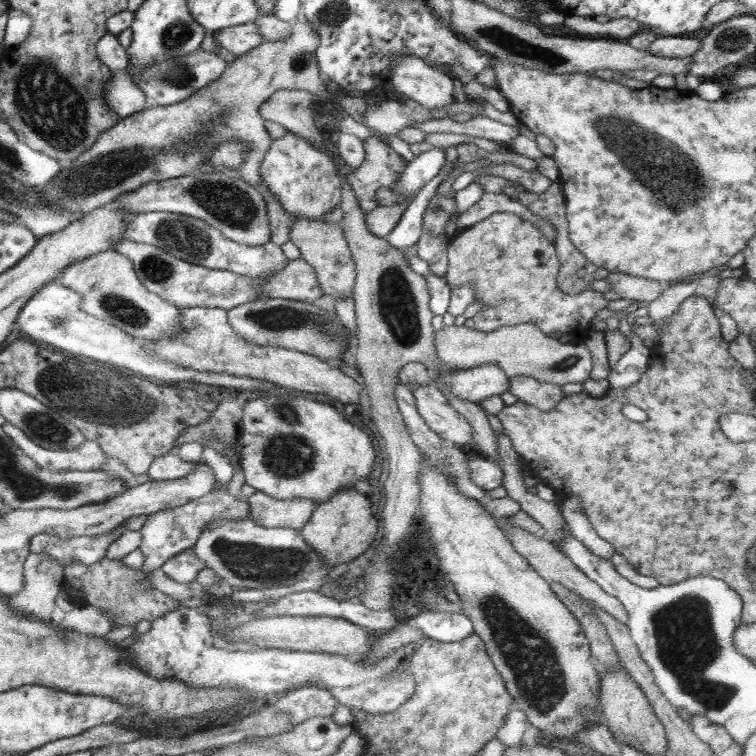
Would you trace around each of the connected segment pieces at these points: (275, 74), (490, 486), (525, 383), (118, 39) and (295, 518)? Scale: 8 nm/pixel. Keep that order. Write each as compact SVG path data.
M299 16L292 25L291 35L286 40L263 41L258 48L249 50L242 56L236 56L234 61L227 65L222 76L219 76L186 100L166 106L150 105L140 112L120 118L112 128L105 130L86 152L80 154L70 165L63 166L62 170L49 183L41 186L46 203L86 215L97 207L116 202L120 194L136 191L145 182L178 178L184 174L193 174L203 170L207 166L207 156L220 144L240 141L245 144L247 155L239 170L237 170L238 174L236 176L249 182L258 192L262 193L267 206L270 240L279 247L283 246L283 244L289 242L290 230L292 230L294 220L300 220L301 218L294 217L290 215L290 212L286 212L286 209L278 202L276 194L270 193L267 184L261 179L260 165L273 139L264 127L265 118L260 116L260 106L271 97L273 92L280 89L304 89L312 94L316 102L334 100L339 104L338 108L350 114L356 122L363 122L363 116L368 107L365 103L365 94L339 93L334 94L336 99L332 98L332 94L326 89L327 82L319 70L317 56L315 55L315 50L319 44L320 37L315 30L315 26L311 26L305 20L305 17Z
M474 449L468 450L467 464L472 482L486 490L494 490L503 486L504 474L499 466Z
M515 376L509 379L509 390L518 401L539 408L542 412L552 410L563 399L562 387L540 382L531 376Z
M130 27L120 32L119 35L107 32L96 43L97 57L112 72L126 71L129 65L129 56L126 49L130 46L132 37Z
M257 490L250 498L249 519L264 528L301 528L310 520L317 507L314 500L291 498L278 500Z

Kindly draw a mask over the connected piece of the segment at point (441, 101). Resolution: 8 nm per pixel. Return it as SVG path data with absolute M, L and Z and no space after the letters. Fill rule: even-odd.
M411 52L397 56L397 62L393 62L391 65L393 68L389 70L389 81L406 98L412 98L418 104L432 110L445 110L453 102L457 101L454 98L454 77L447 71L441 70L439 66L426 64L421 58L411 54Z

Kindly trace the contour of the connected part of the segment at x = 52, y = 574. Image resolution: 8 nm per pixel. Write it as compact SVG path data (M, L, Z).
M30 552L23 564L23 581L23 589L9 598L11 608L50 620L54 601L63 592L63 566L46 553Z

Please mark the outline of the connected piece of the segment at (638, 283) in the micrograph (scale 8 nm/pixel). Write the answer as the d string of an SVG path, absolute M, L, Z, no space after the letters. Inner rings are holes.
M612 272L604 279L612 285L612 290L624 300L629 298L630 300L649 303L656 300L664 289L661 282L626 273Z

